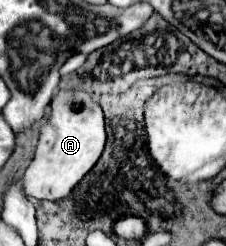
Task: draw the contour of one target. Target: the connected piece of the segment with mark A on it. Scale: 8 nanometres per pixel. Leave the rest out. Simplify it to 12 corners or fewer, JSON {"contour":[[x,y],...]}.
{"contour":[[60,90],[24,192],[64,200],[106,148],[100,104]]}

